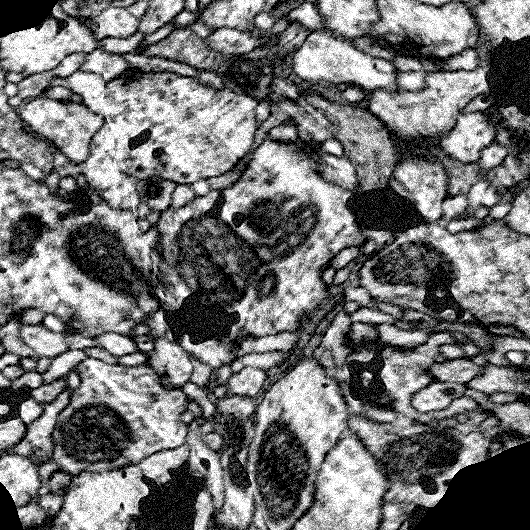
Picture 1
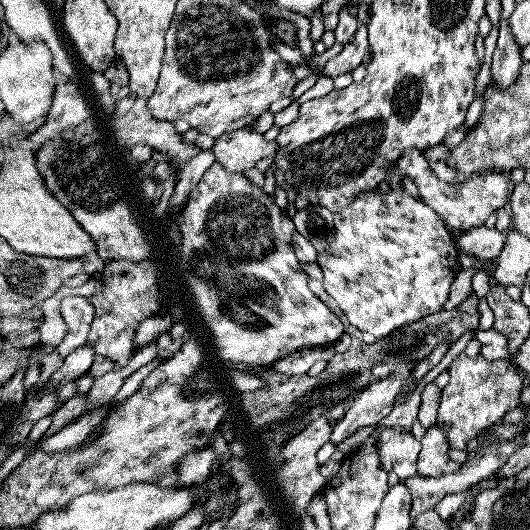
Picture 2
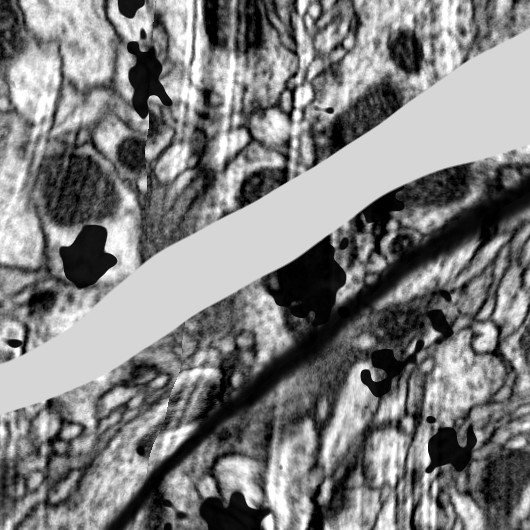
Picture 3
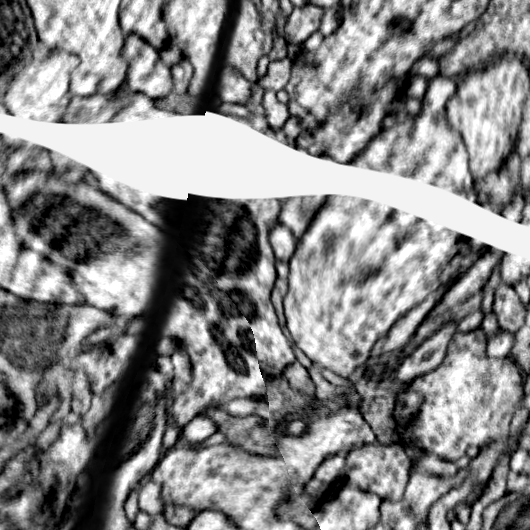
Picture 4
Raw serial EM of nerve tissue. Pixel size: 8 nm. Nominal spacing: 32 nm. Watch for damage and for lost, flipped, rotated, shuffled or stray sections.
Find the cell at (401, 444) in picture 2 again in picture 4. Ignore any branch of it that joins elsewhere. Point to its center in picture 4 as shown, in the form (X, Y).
(383, 470)

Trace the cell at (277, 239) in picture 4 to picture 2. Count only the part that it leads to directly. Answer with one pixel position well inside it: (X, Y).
(305, 251)

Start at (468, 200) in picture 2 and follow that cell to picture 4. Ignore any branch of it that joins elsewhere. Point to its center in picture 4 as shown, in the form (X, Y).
(488, 110)

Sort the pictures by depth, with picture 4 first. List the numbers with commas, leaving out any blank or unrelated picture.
4, 1, 3, 2

